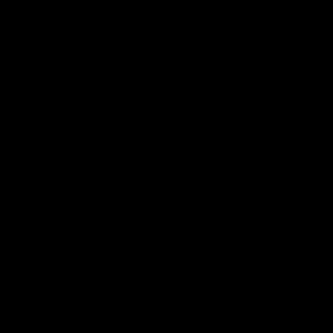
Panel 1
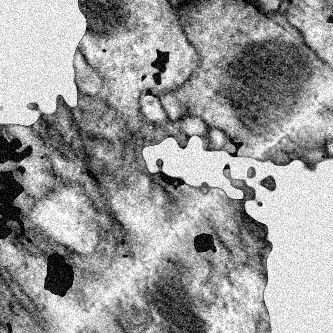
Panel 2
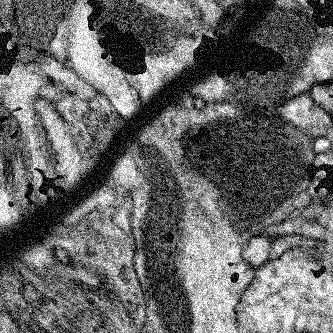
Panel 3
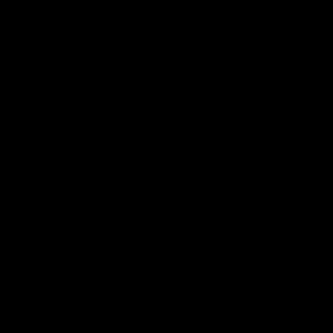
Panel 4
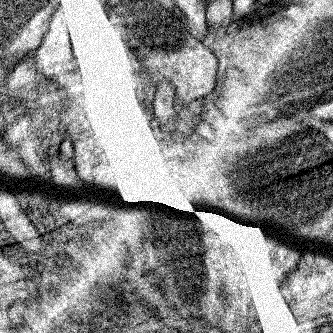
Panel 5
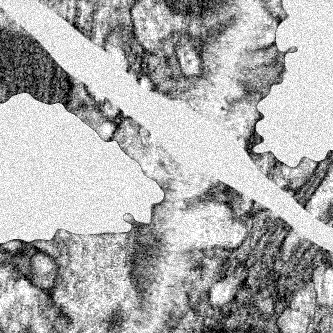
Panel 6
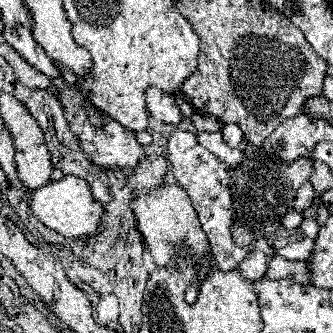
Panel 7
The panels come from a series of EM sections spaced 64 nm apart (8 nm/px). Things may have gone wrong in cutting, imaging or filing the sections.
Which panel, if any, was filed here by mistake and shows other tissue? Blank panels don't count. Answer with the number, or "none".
none

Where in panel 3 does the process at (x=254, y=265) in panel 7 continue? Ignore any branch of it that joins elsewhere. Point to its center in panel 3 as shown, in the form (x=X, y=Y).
(x=257, y=250)

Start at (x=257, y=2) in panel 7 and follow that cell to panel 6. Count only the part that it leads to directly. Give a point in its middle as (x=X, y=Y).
(x=38, y=61)

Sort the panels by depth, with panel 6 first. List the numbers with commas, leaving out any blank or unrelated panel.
6, 5, 3, 2, 7

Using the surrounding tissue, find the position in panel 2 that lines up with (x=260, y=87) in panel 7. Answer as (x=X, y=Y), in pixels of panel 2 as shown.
(x=253, y=94)

